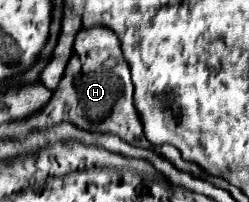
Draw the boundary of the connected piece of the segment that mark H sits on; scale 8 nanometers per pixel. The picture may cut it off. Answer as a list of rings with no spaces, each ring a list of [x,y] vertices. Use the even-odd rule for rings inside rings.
[[[90,27],[82,29],[76,37],[74,55],[68,63],[68,71],[60,81],[60,87],[52,95],[52,103],[40,113],[42,119],[32,117],[30,133],[52,129],[58,123],[72,123],[90,133],[118,135],[134,147],[154,149],[152,143],[142,135],[142,121],[134,105],[134,85],[128,71],[128,65],[122,57],[120,41],[108,27]]]

